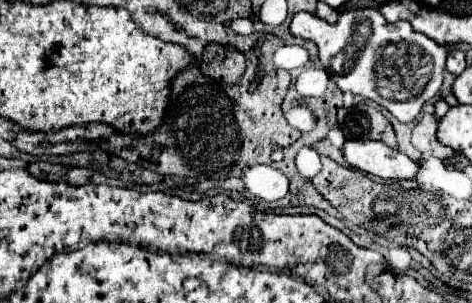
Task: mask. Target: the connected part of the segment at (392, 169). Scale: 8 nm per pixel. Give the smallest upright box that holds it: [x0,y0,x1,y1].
[343,140,419,180]

